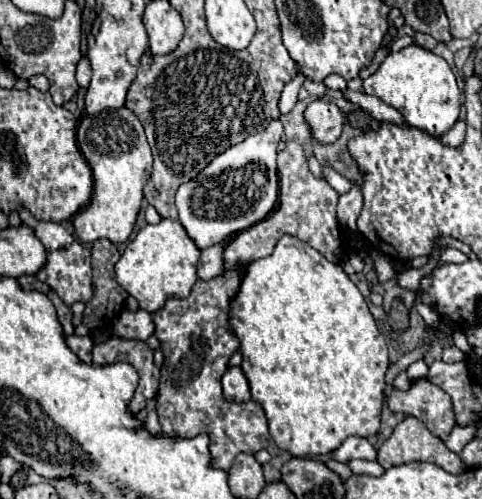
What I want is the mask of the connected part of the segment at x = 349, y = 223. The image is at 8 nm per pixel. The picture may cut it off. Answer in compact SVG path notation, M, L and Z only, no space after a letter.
M353 184L350 192L342 194L338 200L336 214L338 214L340 226L348 230L356 230L356 218L360 210L362 210L362 192L360 192L360 186Z

